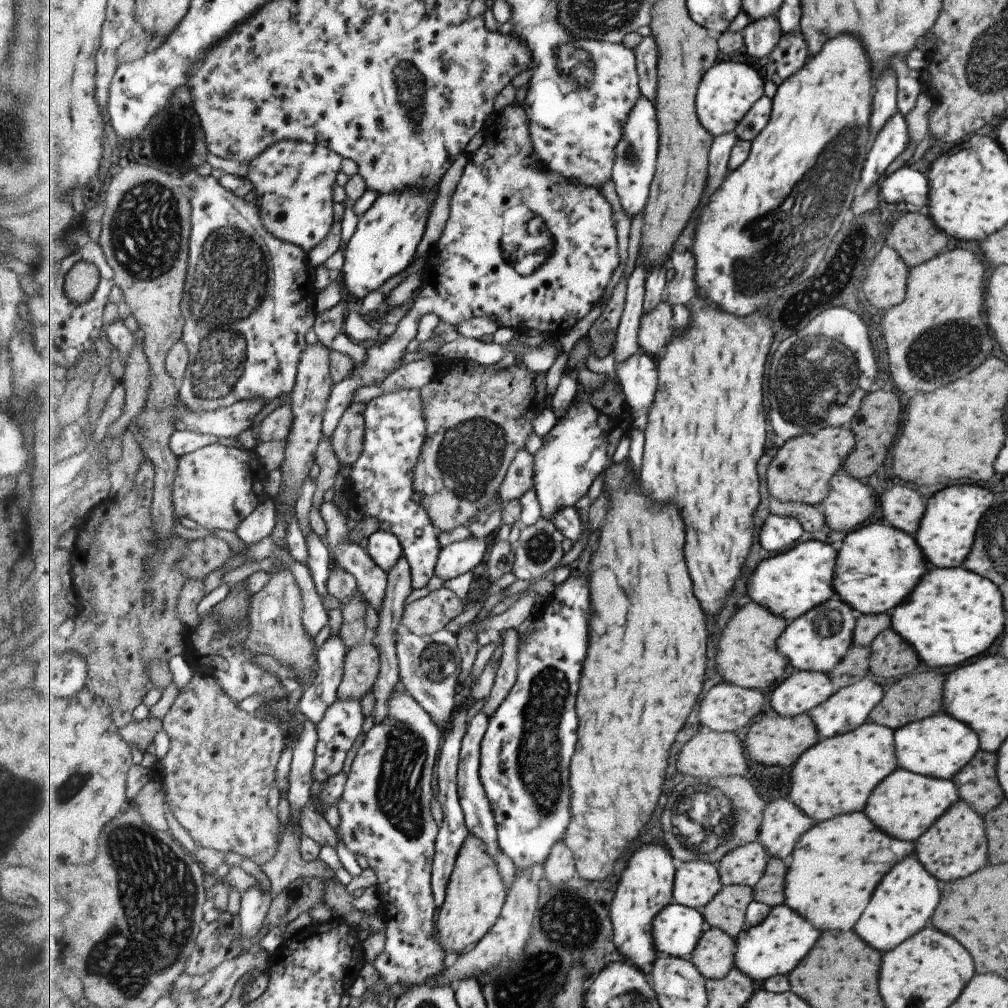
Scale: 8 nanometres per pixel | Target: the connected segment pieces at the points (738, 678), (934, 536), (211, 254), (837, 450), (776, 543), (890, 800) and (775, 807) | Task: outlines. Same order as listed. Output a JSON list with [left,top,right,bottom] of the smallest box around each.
[[717,600,790,691],[913,486,992,568],[179,169,317,411],[767,426,855,505],[759,513,805,552],[863,767,957,843],[758,799,814,861]]

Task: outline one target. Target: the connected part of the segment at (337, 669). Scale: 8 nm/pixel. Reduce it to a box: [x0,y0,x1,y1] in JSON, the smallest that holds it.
[298,632,348,726]

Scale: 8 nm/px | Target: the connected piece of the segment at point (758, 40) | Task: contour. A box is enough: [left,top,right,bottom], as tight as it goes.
[743,14,784,66]

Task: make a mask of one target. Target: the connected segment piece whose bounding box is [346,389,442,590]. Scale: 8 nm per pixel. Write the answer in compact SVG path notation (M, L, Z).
M417 389L387 393L370 401L365 408L363 451L351 466L346 480L351 484L351 500L365 514L378 518L379 528L391 531L401 541L403 553L412 568L415 590L425 588L436 574L436 564L442 551L430 514L421 503L413 502L415 467L419 464L428 435L424 408L421 392Z

